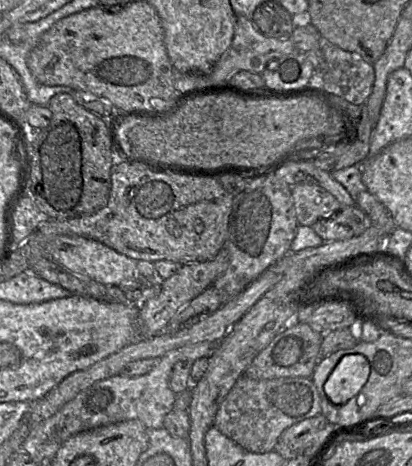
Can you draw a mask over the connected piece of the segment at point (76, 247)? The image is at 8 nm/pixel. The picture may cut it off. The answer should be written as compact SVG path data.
M57 236L47 243L46 251L55 262L67 270L84 275L106 286L116 286L138 273L138 261L120 254L96 240L80 236Z

